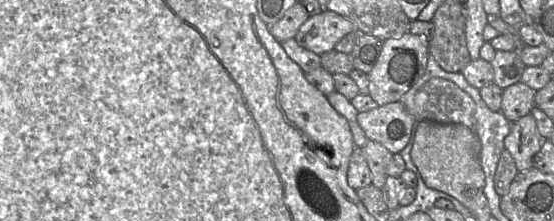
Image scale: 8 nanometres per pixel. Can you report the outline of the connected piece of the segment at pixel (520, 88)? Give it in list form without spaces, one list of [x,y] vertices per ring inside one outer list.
[[[517,82],[503,89],[500,112],[514,123],[521,117],[531,113],[534,108],[535,91],[522,82]]]

